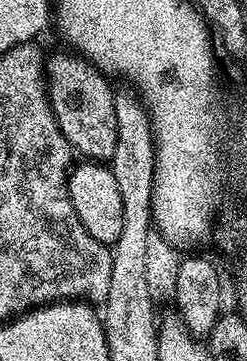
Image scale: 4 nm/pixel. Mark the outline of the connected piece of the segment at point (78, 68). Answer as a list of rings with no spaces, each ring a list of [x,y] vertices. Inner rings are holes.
[[[72,50],[57,51],[53,56],[45,59],[45,87],[49,91],[49,104],[55,115],[55,121],[67,137],[69,146],[82,160],[94,163],[108,164],[115,153],[115,141],[117,140],[117,130],[115,129],[115,87],[112,87],[105,72],[84,59],[83,56],[74,53]]]

